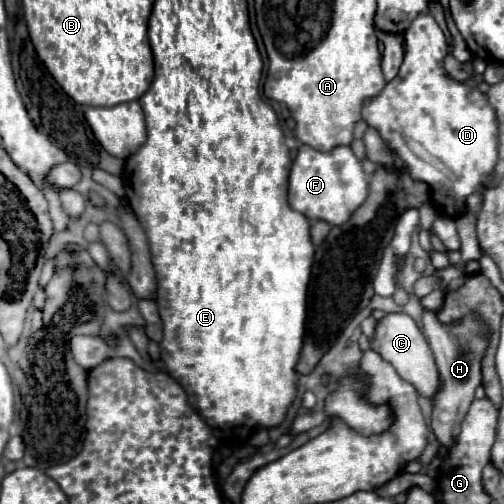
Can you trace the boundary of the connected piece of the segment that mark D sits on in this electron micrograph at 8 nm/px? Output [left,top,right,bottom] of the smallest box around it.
[363,12,497,218]

